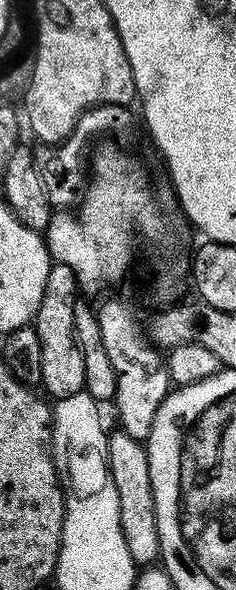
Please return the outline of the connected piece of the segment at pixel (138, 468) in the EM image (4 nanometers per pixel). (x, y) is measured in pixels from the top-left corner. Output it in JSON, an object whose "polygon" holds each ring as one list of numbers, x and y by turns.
{"polygon":[[122,430,110,431,105,449,107,476,117,487,115,499,119,510,119,522,123,530,123,538,127,542,127,550,134,564,138,566,156,565,161,555,159,542,159,526,155,514,155,494,151,486,151,466,149,465,149,449,142,441,136,440]]}

